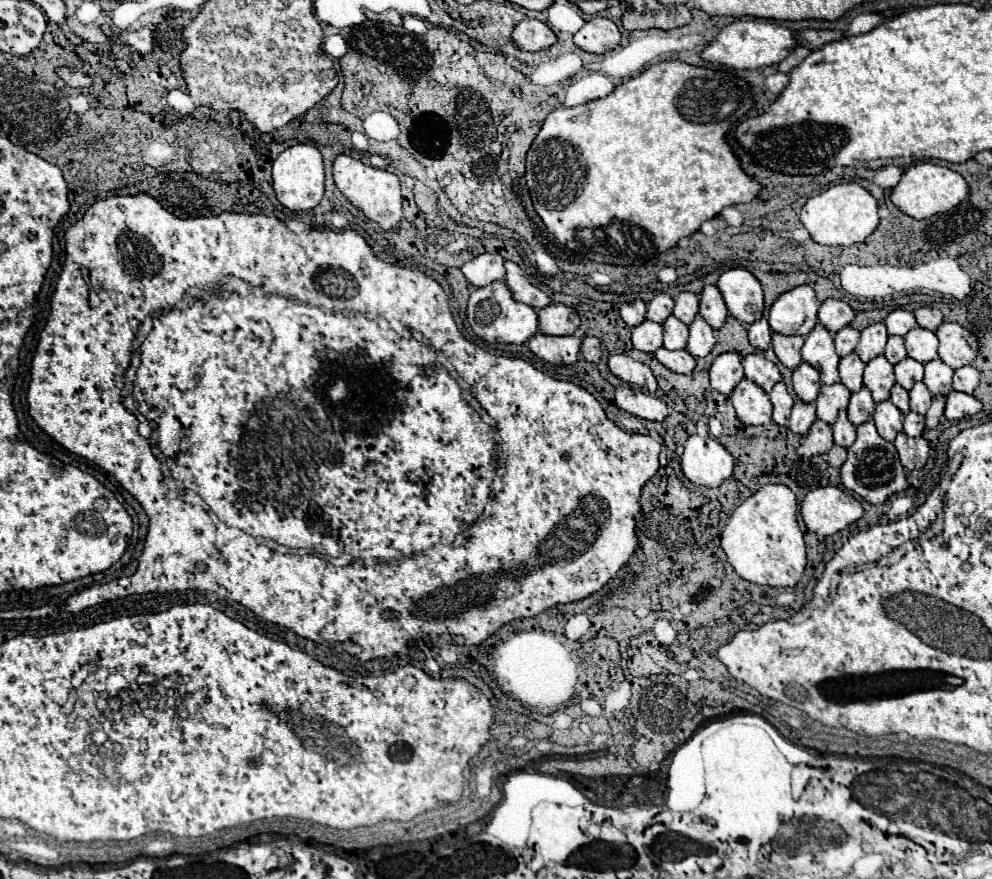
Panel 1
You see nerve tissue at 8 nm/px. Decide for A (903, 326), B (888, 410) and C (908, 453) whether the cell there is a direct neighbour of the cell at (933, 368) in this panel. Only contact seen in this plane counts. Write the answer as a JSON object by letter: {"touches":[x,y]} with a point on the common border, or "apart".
{"A":"apart","B":"apart","C":"apart"}

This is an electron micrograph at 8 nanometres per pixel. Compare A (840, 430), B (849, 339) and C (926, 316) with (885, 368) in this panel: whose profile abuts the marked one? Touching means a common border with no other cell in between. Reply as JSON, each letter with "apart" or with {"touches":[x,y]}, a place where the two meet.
{"A":"apart","B":"apart","C":"apart"}

